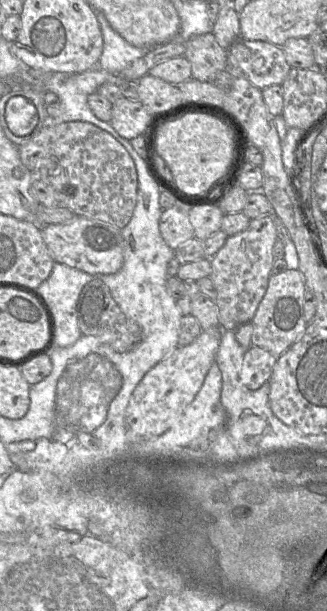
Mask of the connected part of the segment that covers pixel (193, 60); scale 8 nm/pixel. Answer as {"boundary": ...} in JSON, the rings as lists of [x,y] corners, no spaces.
{"boundary":[[[212,33],[193,37],[185,44],[184,57],[191,63],[193,79],[212,83],[218,73],[226,70],[228,50],[219,45]]]}

